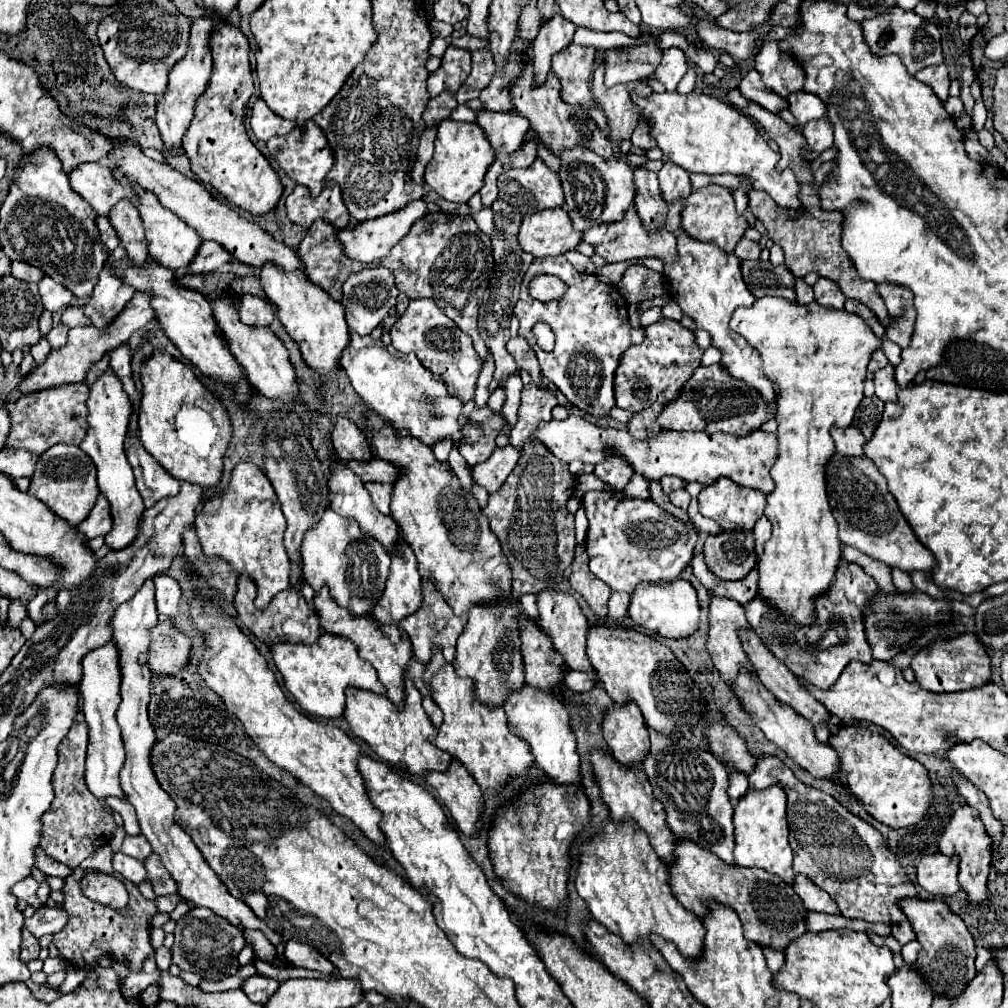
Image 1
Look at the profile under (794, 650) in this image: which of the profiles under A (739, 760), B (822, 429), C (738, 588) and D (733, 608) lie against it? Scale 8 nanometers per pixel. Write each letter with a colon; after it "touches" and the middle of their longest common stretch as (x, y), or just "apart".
A: apart
B: touches (812, 603)
C: touches (750, 599)
D: touches (746, 617)

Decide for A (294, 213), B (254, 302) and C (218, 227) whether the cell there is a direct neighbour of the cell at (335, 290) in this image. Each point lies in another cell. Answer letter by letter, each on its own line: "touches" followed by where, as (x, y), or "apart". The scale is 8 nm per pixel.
A: touches (326, 222)
B: apart
C: touches (301, 260)

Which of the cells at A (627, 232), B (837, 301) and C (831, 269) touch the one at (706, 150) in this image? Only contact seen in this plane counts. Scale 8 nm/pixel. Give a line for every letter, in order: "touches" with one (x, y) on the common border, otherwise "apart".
A: apart
B: apart
C: touches (789, 206)

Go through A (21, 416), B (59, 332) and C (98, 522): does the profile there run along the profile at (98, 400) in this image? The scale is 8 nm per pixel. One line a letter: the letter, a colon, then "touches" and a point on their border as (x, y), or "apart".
A: touches (86, 415)
B: apart
C: touches (109, 511)

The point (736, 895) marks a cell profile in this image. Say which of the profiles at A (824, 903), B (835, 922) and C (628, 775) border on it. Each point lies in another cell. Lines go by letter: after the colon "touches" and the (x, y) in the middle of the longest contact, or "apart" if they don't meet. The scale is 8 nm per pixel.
A: touches (800, 898)
B: touches (806, 921)
C: touches (674, 855)

